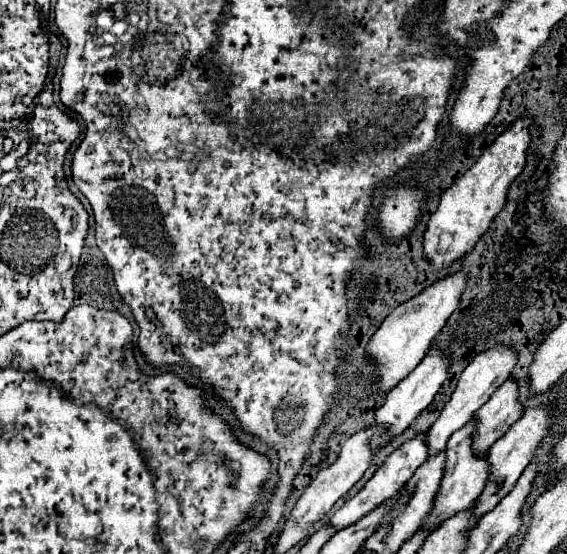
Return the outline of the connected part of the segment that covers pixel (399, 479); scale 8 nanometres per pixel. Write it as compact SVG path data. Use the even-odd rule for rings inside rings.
M421 433L421 435L417 435L415 439L403 443L397 451L393 451L393 453L387 457L387 461L385 461L385 463L377 469L377 473L365 483L365 487L363 487L353 499L349 499L339 511L335 511L335 513L331 515L329 525L331 525L335 531L341 531L341 529L345 529L345 527L357 523L359 519L363 519L367 513L371 513L371 511L375 511L377 507L381 507L385 501L389 501L393 495L397 495L397 493L403 489L405 481L409 481L409 477L415 473L415 469L427 461L427 455L429 455L429 453L427 453L427 449L425 449L425 433Z

